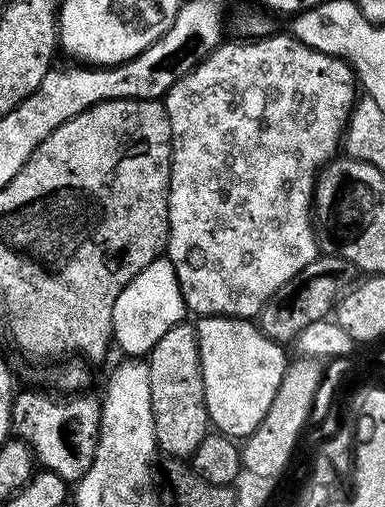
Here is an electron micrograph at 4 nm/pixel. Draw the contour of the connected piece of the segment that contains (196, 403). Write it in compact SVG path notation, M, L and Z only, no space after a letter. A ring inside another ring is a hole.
M189 323L178 324L170 331L165 332L161 336L160 341L156 343L149 351L148 360L146 366L148 367L148 379L150 380L150 386L152 387L152 419L154 420L154 443L159 450L162 449L166 453L171 453L169 456L174 459L186 459L197 451L197 447L200 446L201 441L207 435L208 426L210 425L210 416L206 410L206 396L204 395L204 379L202 378L202 364L200 363L200 347L198 346L198 330L193 324Z

